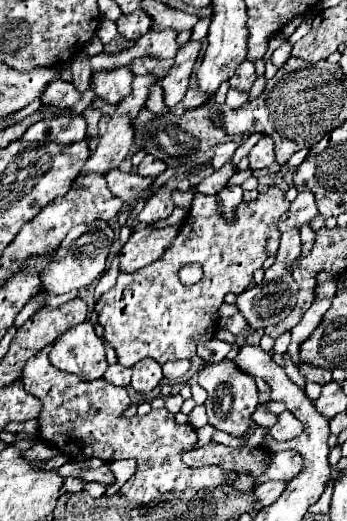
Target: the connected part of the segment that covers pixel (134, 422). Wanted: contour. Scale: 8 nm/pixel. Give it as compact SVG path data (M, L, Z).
M50 345L44 347L32 359L28 359L28 363L22 371L22 385L30 395L34 395L42 401L42 413L38 417L38 437L44 443L56 447L60 453L68 455L70 461L84 463L92 457L102 459L102 461L112 461L112 455L114 455L114 459L134 459L136 461L136 473L122 485L122 495L128 501L140 503L140 505L150 503L158 495L164 495L164 493L170 493L170 491L180 493L180 491L186 491L186 489L232 485L236 481L234 471L226 473L222 467L216 467L216 465L188 467L182 461L182 453L196 447L196 429L190 427L188 423L184 423L184 425L176 423L174 415L166 407L152 409L150 413L144 416L124 417L122 413L128 409L128 393L126 393L124 387L110 385L106 379L82 381L72 373L64 373L64 371L52 367L52 363L48 361L48 351L50 351Z

